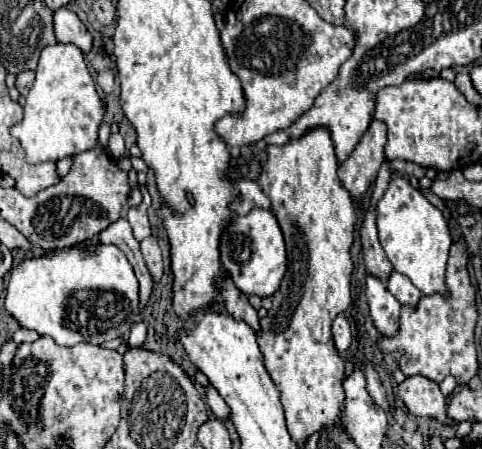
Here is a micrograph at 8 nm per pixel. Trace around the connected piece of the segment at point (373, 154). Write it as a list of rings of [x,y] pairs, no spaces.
[[[373,120],[367,132],[363,134],[361,142],[355,146],[353,154],[347,158],[345,164],[339,166],[341,186],[351,194],[353,202],[357,202],[375,182],[377,172],[385,162],[383,156],[385,140],[387,140],[385,124]]]

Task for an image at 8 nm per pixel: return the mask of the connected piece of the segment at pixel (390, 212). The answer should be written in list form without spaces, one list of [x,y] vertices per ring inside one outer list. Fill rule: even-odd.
[[[393,178],[389,182],[389,188],[377,204],[377,230],[379,242],[399,274],[407,276],[421,290],[423,296],[449,296],[445,270],[453,238],[447,220],[433,204],[427,202],[427,198],[419,190],[409,184],[409,180]]]

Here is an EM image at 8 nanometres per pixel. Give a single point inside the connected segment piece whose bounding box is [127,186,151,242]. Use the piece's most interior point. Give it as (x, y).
(138, 216)

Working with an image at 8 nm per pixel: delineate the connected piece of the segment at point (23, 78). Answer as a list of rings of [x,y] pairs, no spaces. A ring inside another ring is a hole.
[[[21,72],[21,74],[17,76],[15,86],[17,86],[17,90],[19,90],[21,96],[27,96],[27,92],[29,92],[33,80],[35,80],[35,72]]]

